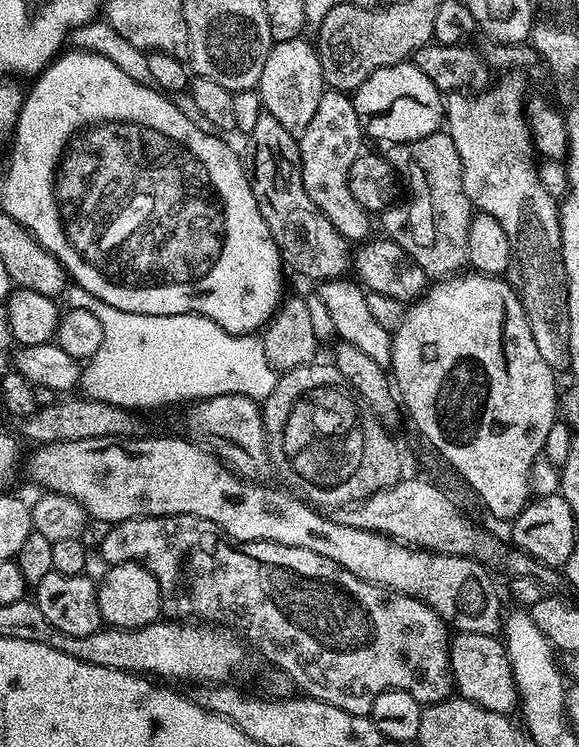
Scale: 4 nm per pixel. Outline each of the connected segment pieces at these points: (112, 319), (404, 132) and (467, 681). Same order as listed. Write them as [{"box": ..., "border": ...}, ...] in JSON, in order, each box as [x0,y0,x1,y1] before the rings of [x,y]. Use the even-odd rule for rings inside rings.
[{"box":[62,282,278,410],"border":[[[75,282],[65,287],[62,296],[68,299],[68,308],[90,310],[102,322],[102,346],[83,365],[80,377],[79,387],[84,388],[83,395],[89,400],[137,410],[235,392],[262,402],[274,390],[278,372],[267,361],[263,339],[255,335],[236,336],[210,318],[191,312],[174,316],[123,312],[102,302],[102,298],[94,298]]]},{"box":[351,62,446,144],"border":[[[411,62],[376,69],[351,93],[363,135],[388,144],[401,144],[439,132],[446,116],[442,92]],[[441,97],[441,100],[440,100]]]},{"box":[448,631,518,714],"border":[[[457,631],[451,637],[448,657],[452,667],[452,683],[455,691],[465,700],[473,700],[486,710],[512,714],[517,711],[518,697],[514,670],[510,664],[503,639],[486,634]]]}]

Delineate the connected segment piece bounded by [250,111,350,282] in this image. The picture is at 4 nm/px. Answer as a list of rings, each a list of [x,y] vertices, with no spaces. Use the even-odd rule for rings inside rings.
[[[260,111],[258,122],[255,123],[250,135],[250,141],[252,141],[250,179],[254,198],[258,198],[258,210],[262,210],[262,218],[266,218],[266,226],[270,226],[270,234],[276,245],[280,247],[283,263],[291,271],[293,268],[298,275],[309,276],[310,279],[316,280],[315,282],[343,277],[344,271],[348,268],[348,248],[350,248],[350,244],[349,241],[338,234],[338,230],[334,230],[334,226],[326,218],[326,214],[322,214],[322,210],[318,210],[318,206],[314,206],[314,202],[310,202],[310,194],[306,194],[302,182],[300,145],[297,137],[292,136],[290,130],[286,130],[286,126],[282,126],[282,122],[278,122],[278,118],[274,118],[274,114]]]

